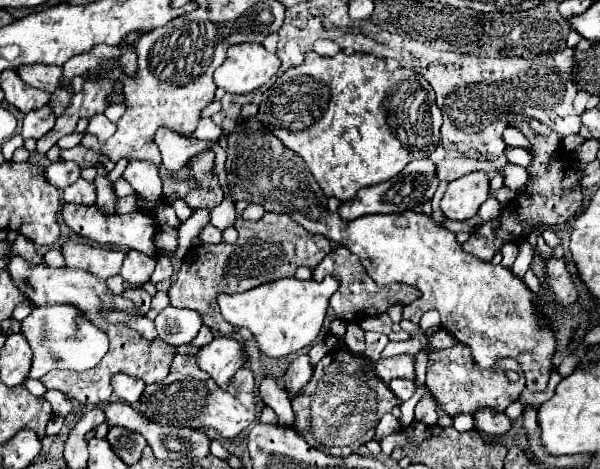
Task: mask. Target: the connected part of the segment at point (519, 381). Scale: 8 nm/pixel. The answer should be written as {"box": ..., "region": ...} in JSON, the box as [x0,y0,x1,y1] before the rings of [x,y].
{"box":[426,342,526,416],"region":[[[458,342],[448,350],[436,350],[428,356],[426,386],[434,394],[440,408],[448,416],[456,416],[462,412],[474,414],[480,408],[492,408],[504,412],[512,402],[518,400],[520,392],[526,388],[526,382],[520,364],[514,362],[514,358],[502,358],[490,370],[480,370],[472,360],[470,348]]]}

